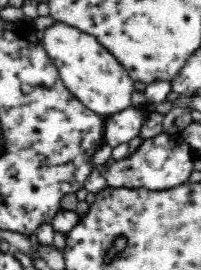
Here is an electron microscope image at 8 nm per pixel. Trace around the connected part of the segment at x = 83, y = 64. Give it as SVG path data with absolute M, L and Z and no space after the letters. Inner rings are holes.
M55 22L40 35L43 49L50 57L51 63L59 70L65 86L86 107L102 116L132 107L130 98L134 81L116 57L106 50L96 37L63 22Z

